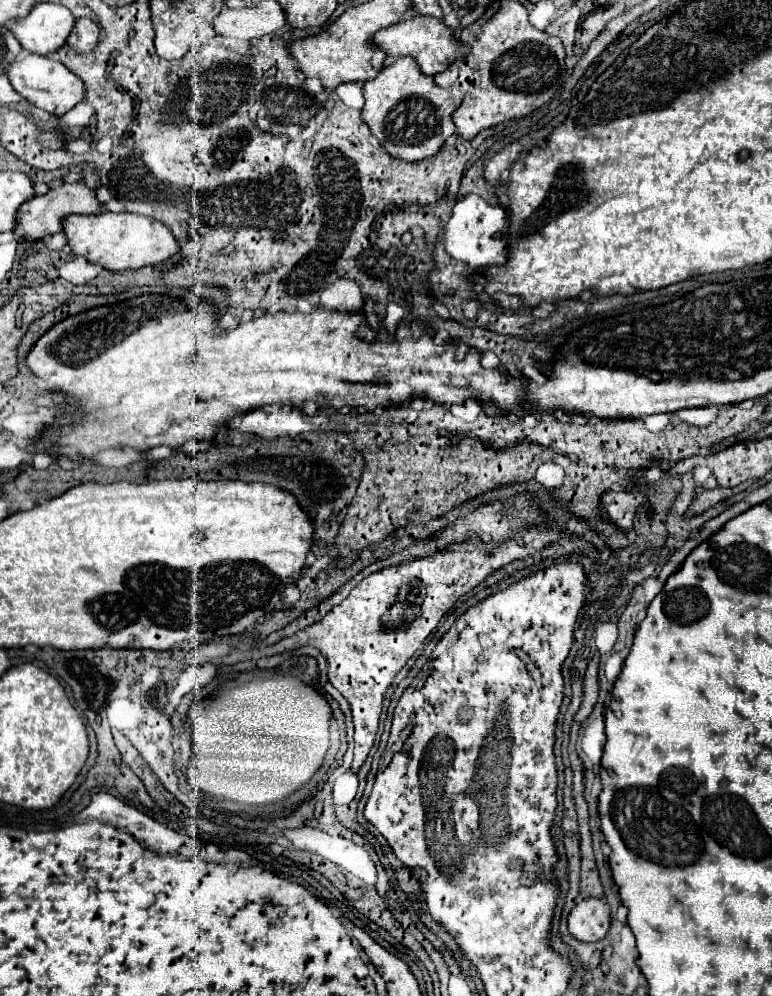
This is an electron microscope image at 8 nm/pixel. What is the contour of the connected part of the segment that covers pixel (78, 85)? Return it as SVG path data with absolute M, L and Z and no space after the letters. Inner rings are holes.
M22 54L20 58L16 58L10 64L6 76L8 76L10 84L14 86L14 90L18 94L22 94L34 106L50 112L52 116L62 116L64 112L74 108L84 98L84 84L82 84L82 80L76 74L72 74L64 64L54 62L48 56Z

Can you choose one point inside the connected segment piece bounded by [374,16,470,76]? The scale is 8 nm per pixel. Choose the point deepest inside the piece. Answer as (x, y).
(434, 45)

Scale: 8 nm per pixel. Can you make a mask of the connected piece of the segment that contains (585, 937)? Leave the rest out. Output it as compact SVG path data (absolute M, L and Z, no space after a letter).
M604 898L580 900L568 916L568 930L582 942L598 942L610 930L610 906Z

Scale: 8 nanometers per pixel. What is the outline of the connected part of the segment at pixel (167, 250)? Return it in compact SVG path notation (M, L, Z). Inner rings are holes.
M102 212L96 216L70 214L64 220L64 234L76 256L84 256L106 270L136 270L142 266L156 266L180 252L180 246L168 226L132 212Z

